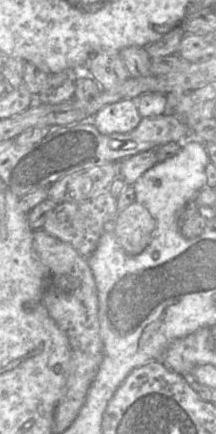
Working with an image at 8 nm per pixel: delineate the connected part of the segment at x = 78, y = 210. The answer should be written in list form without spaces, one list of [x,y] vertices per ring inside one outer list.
[[[109,191],[82,202],[63,202],[48,215],[42,229],[50,235],[69,243],[83,257],[88,258],[96,249],[105,225],[114,221],[119,211],[117,199]]]

